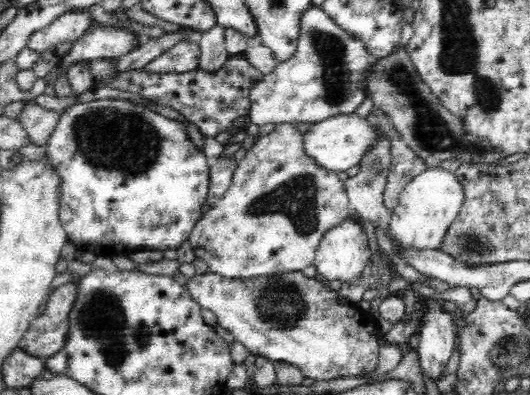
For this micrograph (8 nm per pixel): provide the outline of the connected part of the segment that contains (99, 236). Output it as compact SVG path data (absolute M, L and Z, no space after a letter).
M100 99L98 101L90 101L90 103L76 103L72 107L68 107L60 115L58 124L45 147L51 162L58 166L58 174L62 178L62 194L59 195L60 222L70 243L78 245L80 239L82 241L86 239L88 241L88 249L86 251L90 251L97 256L112 258L141 250L160 250L163 252L166 249L176 249L182 242L186 241L196 223L203 216L202 206L207 198L210 179L210 161L202 151L197 150L186 130L185 125L180 122L167 119L142 105L122 99Z

